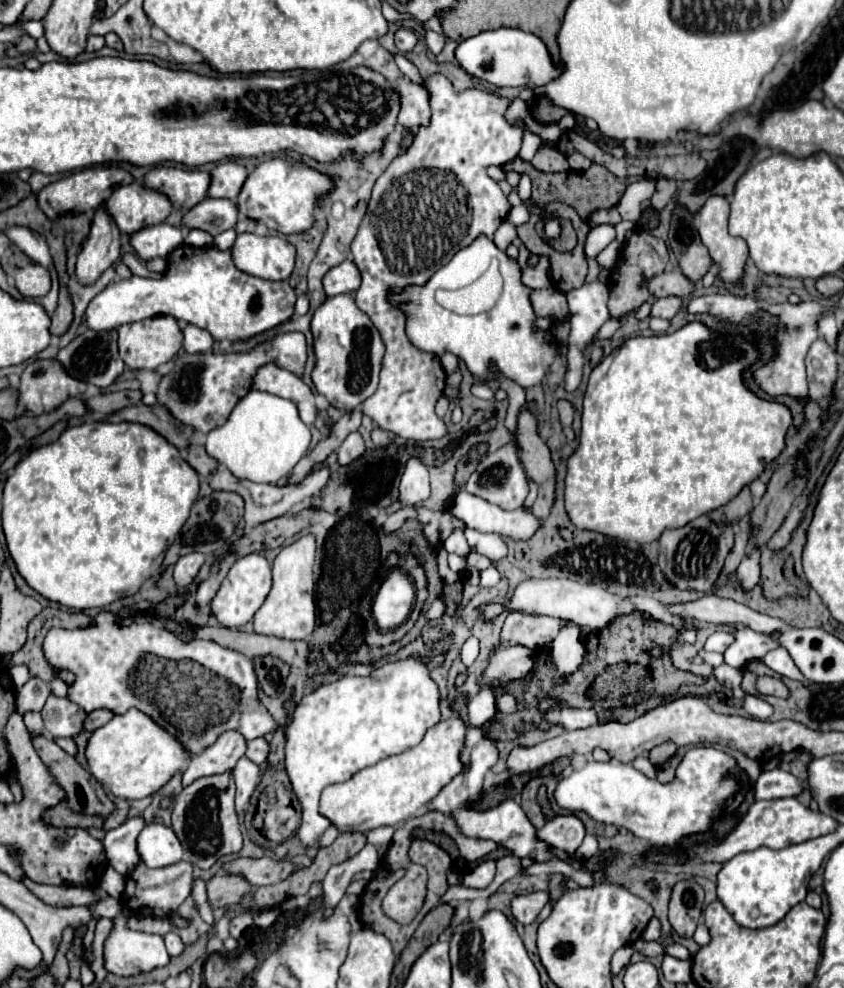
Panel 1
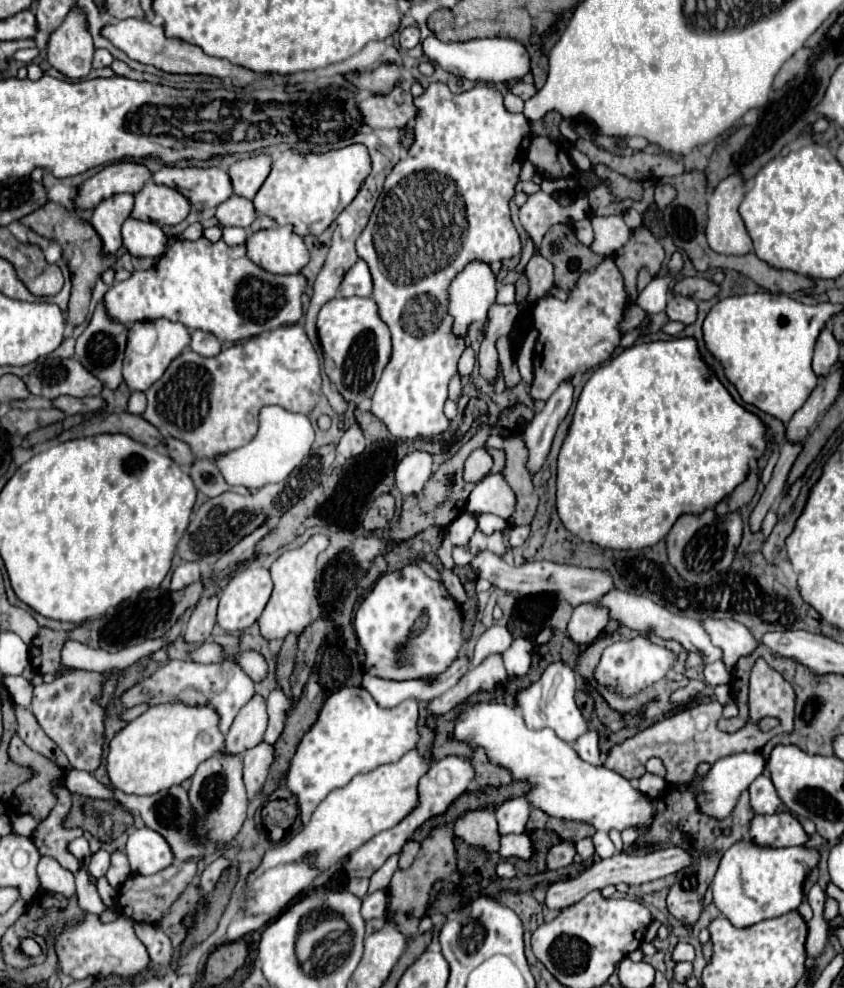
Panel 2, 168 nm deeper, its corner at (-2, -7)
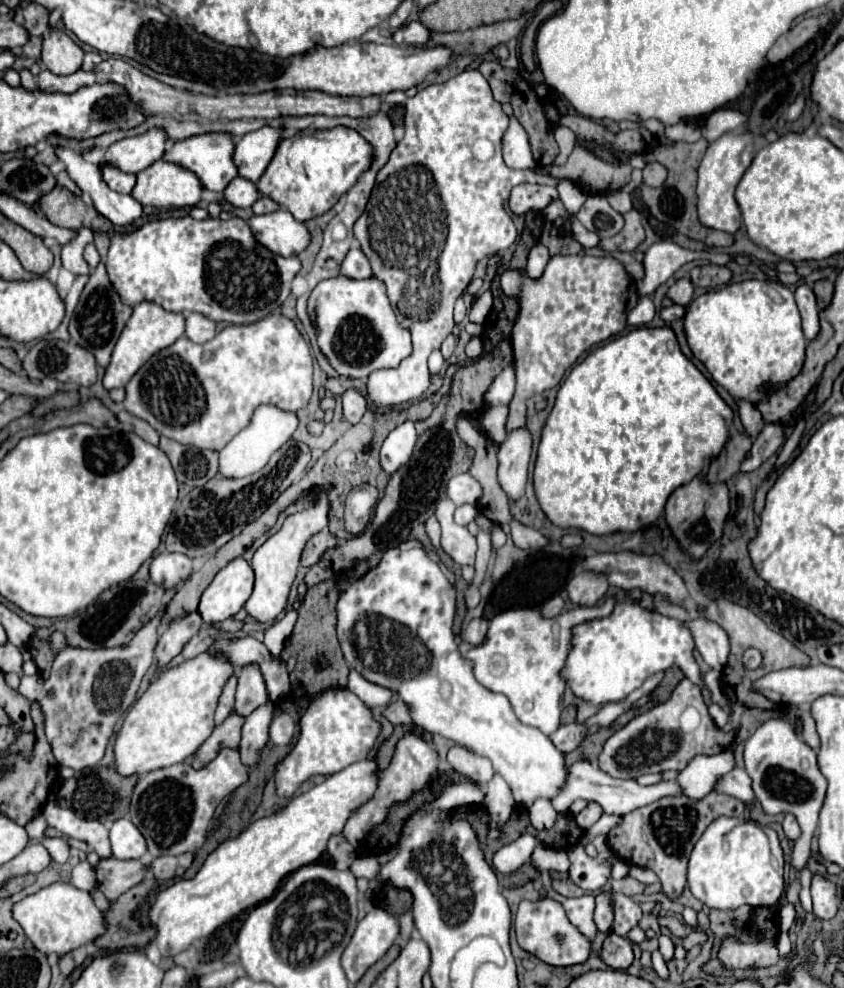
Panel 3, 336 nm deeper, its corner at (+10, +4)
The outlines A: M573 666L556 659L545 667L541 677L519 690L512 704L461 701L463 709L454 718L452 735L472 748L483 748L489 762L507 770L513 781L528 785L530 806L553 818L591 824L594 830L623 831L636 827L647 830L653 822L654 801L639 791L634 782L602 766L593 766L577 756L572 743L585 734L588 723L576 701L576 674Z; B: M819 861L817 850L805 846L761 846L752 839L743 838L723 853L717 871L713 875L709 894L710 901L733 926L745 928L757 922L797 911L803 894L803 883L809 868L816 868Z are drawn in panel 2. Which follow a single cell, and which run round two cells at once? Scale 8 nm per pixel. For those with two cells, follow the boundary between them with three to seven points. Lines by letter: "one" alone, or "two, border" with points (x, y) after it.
A: two, border (512, 702), (521, 715), (522, 720), (531, 729), (552, 729), (564, 741), (571, 744)
B: one

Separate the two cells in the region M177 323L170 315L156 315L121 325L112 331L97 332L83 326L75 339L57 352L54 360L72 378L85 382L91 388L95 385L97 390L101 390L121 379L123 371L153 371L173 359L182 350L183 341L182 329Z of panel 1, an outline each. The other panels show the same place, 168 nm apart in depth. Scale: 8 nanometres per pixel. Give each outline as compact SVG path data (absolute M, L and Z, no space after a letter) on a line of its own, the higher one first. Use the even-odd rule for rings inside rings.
M156 315L118 327L118 353L127 371L156 370L182 350L183 334L178 321L170 315Z
M85 326L78 332L75 339L63 347L54 360L64 367L64 371L74 379L85 382L89 387L98 387L97 390L110 387L114 381L121 379L127 368L118 353L118 333L112 331L93 331Z

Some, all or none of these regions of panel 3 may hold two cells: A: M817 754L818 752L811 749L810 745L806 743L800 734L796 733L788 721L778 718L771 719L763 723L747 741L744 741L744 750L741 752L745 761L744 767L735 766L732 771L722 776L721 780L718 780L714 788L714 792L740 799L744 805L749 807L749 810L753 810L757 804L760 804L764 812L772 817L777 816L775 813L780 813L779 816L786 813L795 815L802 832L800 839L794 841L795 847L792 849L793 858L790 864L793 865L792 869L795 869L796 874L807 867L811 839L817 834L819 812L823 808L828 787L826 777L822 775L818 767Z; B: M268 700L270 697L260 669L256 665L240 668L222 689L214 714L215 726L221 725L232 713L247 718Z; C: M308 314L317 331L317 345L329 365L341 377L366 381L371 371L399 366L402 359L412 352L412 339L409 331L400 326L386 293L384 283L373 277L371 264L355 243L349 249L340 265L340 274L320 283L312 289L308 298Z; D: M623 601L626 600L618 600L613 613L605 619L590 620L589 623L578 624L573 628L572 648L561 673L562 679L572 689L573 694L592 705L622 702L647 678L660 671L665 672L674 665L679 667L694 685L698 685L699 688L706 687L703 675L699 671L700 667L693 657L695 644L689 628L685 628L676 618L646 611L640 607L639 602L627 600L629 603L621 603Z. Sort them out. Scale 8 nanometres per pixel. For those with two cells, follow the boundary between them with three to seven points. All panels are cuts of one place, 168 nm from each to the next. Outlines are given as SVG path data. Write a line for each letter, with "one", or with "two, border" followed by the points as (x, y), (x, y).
A: two, border (743, 767), (751, 779), (753, 794), (758, 803)
B: two, border (237, 674), (235, 693), (232, 712)
C: two, border (339, 274), (356, 279), (372, 276)
D: one

